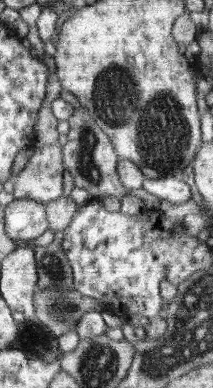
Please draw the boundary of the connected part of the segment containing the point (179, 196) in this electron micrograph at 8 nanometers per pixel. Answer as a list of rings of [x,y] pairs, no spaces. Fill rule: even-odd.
[[[181,175],[157,179],[144,176],[142,188],[157,196],[159,200],[168,200],[173,206],[185,203],[191,198],[191,188],[183,181]]]

